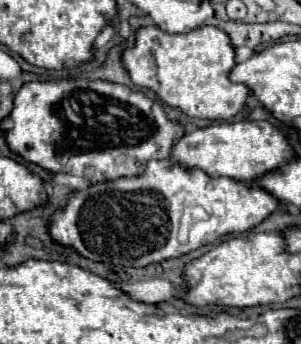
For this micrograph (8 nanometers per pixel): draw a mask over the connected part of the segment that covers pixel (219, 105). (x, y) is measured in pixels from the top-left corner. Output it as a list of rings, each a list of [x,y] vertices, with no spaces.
[[[143,26],[135,34],[135,46],[123,50],[121,60],[133,86],[149,88],[161,102],[171,108],[179,108],[193,118],[229,120],[243,110],[243,102],[249,96],[249,90],[243,84],[231,84],[229,80],[229,70],[235,66],[235,50],[229,44],[229,36],[215,26],[201,26],[187,34],[167,34],[157,26]]]

